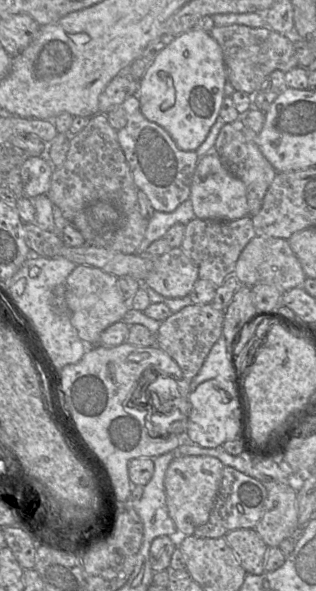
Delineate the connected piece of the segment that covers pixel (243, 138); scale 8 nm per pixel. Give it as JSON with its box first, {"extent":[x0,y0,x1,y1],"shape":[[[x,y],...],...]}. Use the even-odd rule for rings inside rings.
{"extent":[213,116,277,216],"shape":[[[241,116],[222,126],[216,138],[213,152],[218,155],[225,167],[245,184],[249,208],[248,216],[253,216],[259,212],[264,195],[277,171],[262,154],[258,145],[258,133],[247,127]]]}

